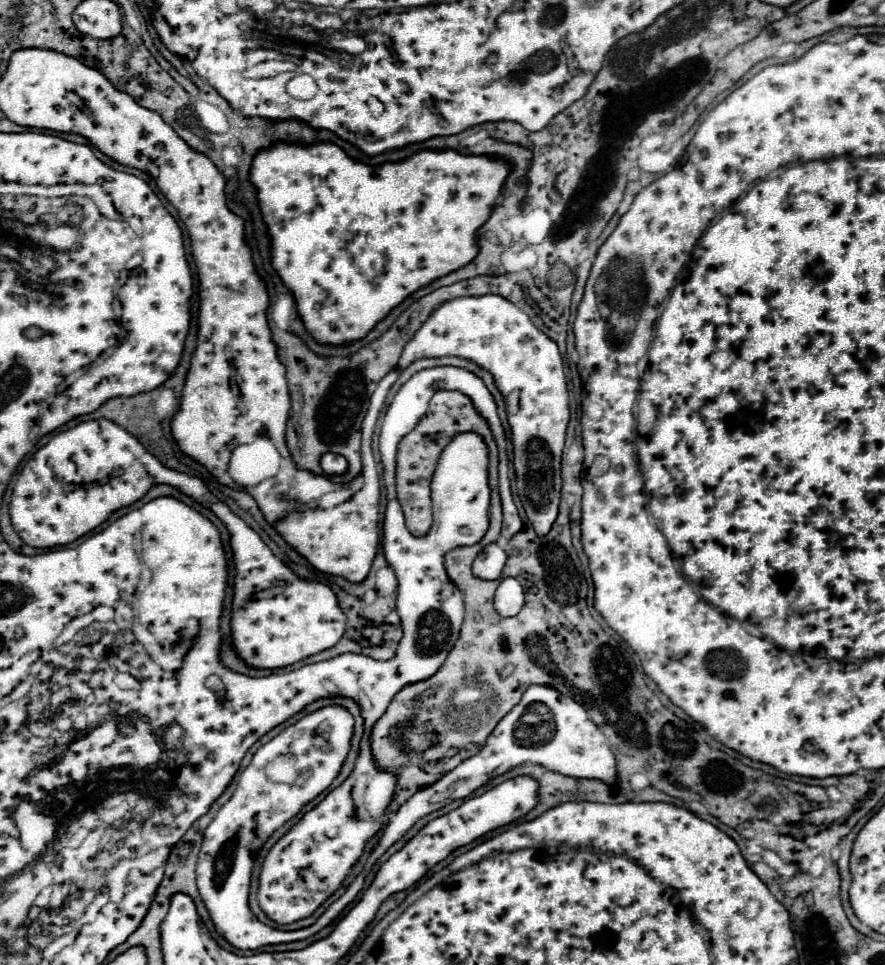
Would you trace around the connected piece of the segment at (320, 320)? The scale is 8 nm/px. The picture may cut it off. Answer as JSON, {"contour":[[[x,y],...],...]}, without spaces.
{"contour":[[[319,142],[319,144],[275,144],[275,148],[267,148],[267,152],[259,152],[251,164],[249,180],[257,190],[257,202],[261,208],[263,222],[267,224],[271,236],[271,266],[283,280],[283,284],[293,292],[297,314],[311,334],[311,338],[319,344],[343,346],[365,338],[395,306],[399,306],[405,298],[409,298],[419,288],[431,284],[439,276],[447,276],[447,272],[455,272],[455,268],[463,268],[475,258],[475,228],[491,216],[491,208],[495,208],[495,200],[499,200],[501,184],[507,180],[507,172],[511,172],[511,164],[503,164],[503,160],[487,160],[487,156],[471,156],[461,154],[457,150],[421,150],[409,158],[399,162],[385,162],[379,166],[369,166],[357,160],[351,160],[337,144]]]}

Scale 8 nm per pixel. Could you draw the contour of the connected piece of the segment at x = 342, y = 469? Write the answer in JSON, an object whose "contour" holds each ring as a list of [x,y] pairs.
{"contour":[[[327,452],[321,458],[321,468],[329,476],[341,476],[347,472],[347,460],[343,460],[343,456],[339,456],[339,454]]]}

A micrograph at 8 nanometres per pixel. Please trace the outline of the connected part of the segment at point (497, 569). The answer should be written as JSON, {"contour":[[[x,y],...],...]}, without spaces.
{"contour":[[[489,544],[483,552],[479,552],[472,565],[472,572],[483,580],[497,580],[505,566],[507,554],[499,544]]]}

